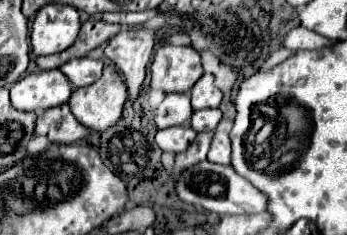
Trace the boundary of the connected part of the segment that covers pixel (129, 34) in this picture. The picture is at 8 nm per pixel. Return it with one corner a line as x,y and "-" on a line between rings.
130,27
120,31
104,45
104,57
122,73
132,103
138,101
140,87
146,77
146,65
156,45
156,29

